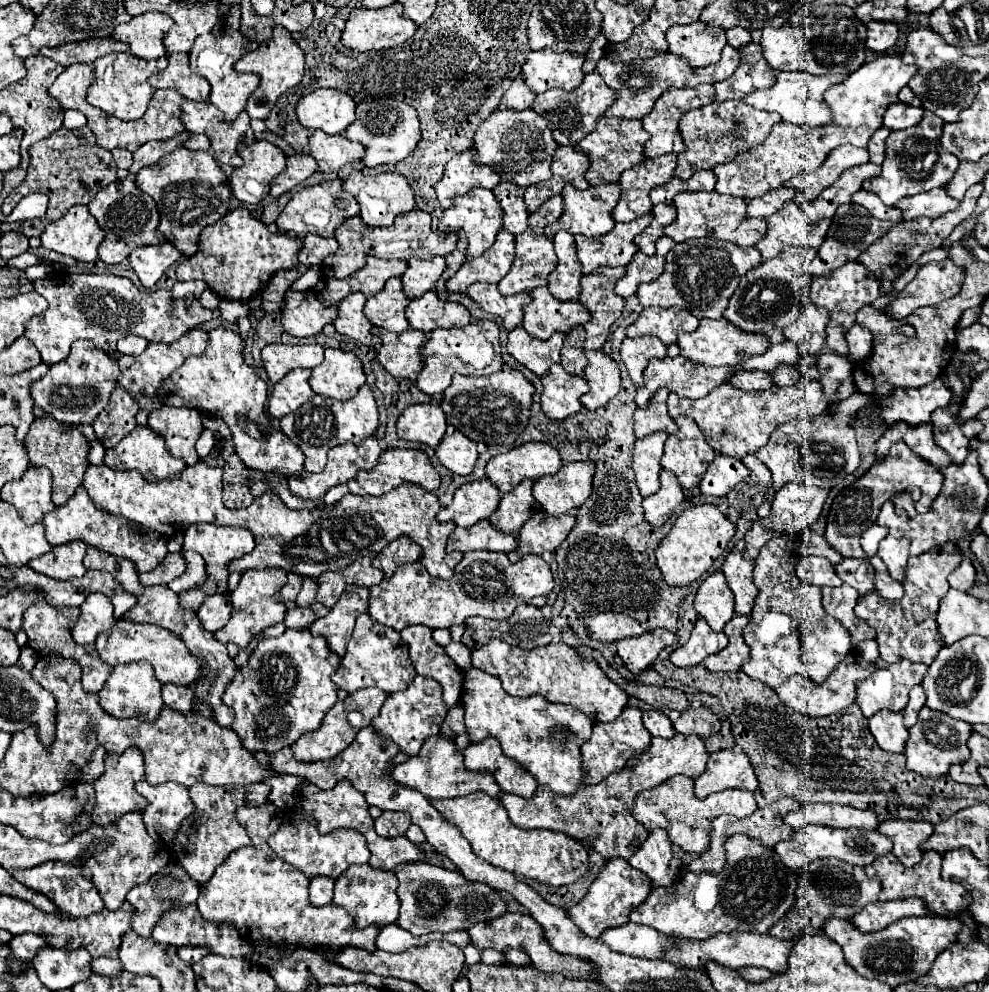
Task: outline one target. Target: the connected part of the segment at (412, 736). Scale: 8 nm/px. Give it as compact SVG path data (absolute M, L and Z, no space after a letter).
M416 675L406 691L388 695L388 699L384 701L384 705L380 709L380 715L372 721L372 727L380 737L392 739L400 747L402 753L416 755L426 737L438 735L446 713L448 713L448 709L442 701L442 687L430 677Z

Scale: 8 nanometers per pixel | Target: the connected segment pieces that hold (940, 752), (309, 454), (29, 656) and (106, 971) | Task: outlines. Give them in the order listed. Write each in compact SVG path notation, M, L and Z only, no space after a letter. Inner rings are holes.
M928 709L920 711L918 723L908 729L910 737L906 741L906 767L922 777L942 777L948 773L950 765L954 763L966 763L970 759L970 749L966 747L966 741L970 737L970 725L956 721L944 713L930 711ZM940 727L940 729L938 729ZM938 739L948 739L948 747L938 747Z
M366 385L360 387L360 391L348 401L336 401L332 397L314 395L306 405L302 405L296 411L292 411L290 415L282 417L280 429L306 455L304 469L318 473L318 471L322 471L322 467L326 463L326 453L328 453L330 447L336 447L336 445L342 445L342 443L358 445L366 437L376 433L376 429L378 429L378 409L376 409L376 401L372 397L372 391Z
M22 647L22 653L20 653L20 659L18 659L18 667L24 669L24 671L30 671L30 667L34 667L36 663L36 651L32 647Z
M94 959L94 973L102 973L102 975L118 975L122 971L122 963L118 963L118 959Z

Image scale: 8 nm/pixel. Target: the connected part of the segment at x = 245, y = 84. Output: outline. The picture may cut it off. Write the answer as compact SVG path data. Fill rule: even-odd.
M228 5L226 9L230 9L228 13L220 13L218 23L214 25L214 29L208 35L202 35L194 41L192 49L190 49L190 69L198 75L202 75L212 91L210 91L210 103L214 103L220 111L224 111L226 121L234 121L238 117L240 111L244 111L248 97L256 91L260 77L254 73L238 73L234 71L234 63L246 53L246 49L250 47L248 39L240 33L240 11L236 5Z

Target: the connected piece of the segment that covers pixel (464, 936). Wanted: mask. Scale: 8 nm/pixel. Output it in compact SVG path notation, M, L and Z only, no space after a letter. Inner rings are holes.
M454 931L454 933L436 933L436 935L430 935L430 939L444 939L444 941L450 941L450 943L454 943L454 945L458 945L458 947L466 947L468 945L468 941L470 941L470 937L468 937L468 933L466 931Z

